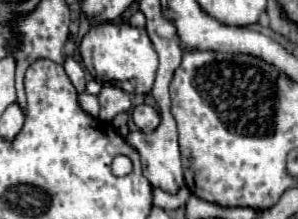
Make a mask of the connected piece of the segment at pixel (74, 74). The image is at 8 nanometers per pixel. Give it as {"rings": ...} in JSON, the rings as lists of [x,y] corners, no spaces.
{"rings":[[[67,56],[63,66],[65,66],[65,72],[67,72],[67,76],[69,76],[71,84],[73,84],[73,86],[77,88],[77,92],[81,94],[81,92],[85,90],[85,72],[83,72],[81,64],[79,64],[79,62],[75,62],[71,56]]]}

